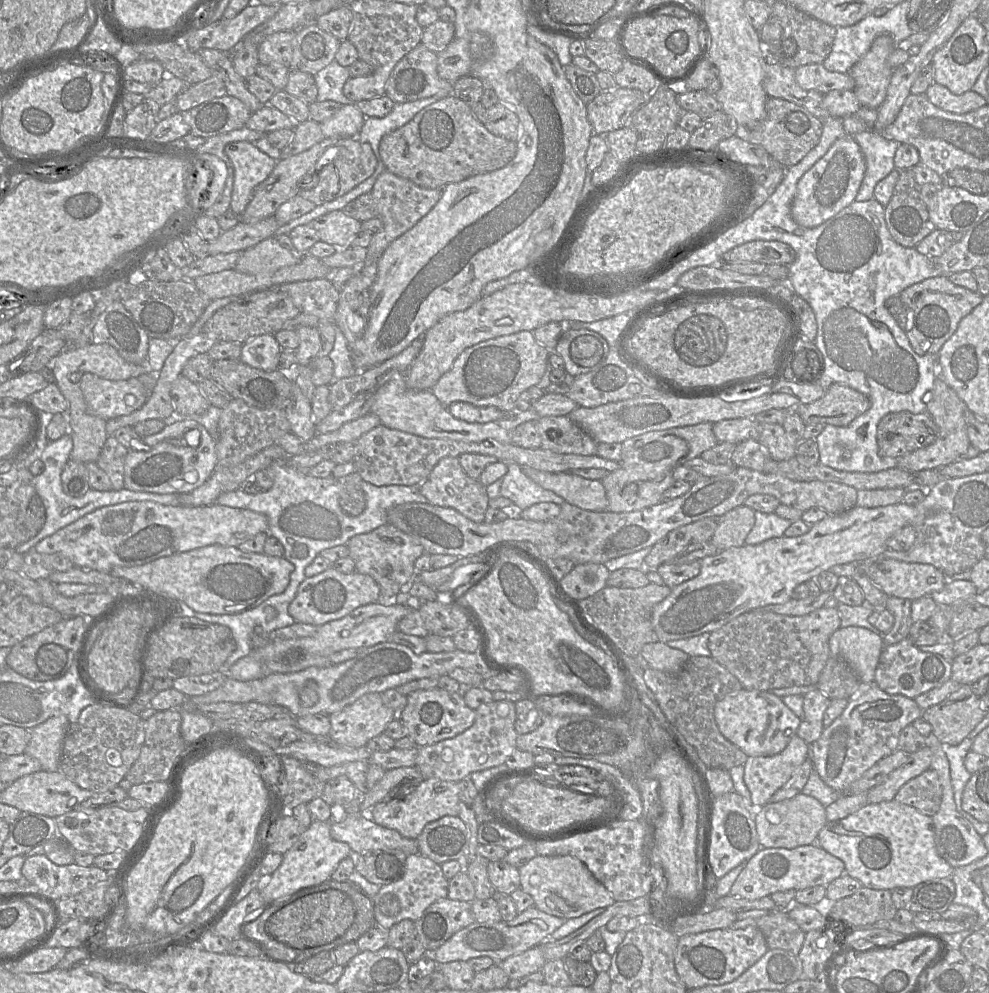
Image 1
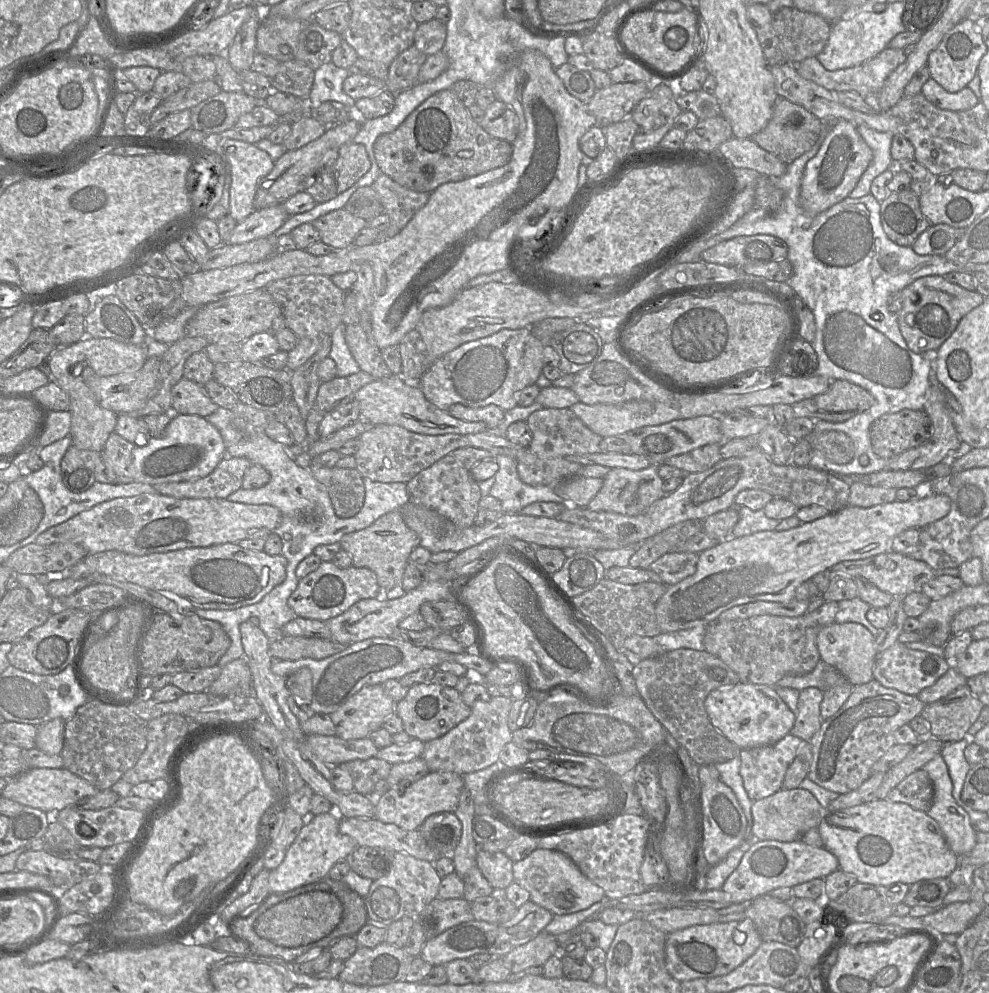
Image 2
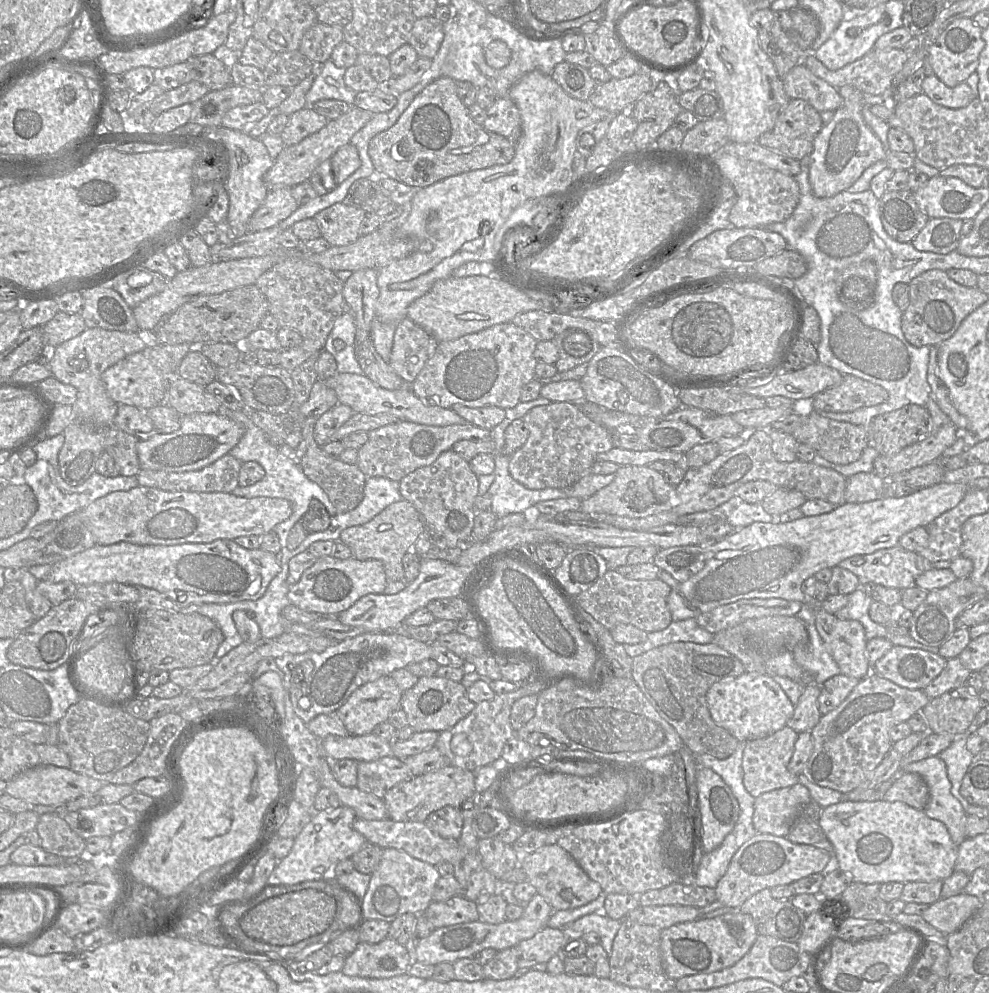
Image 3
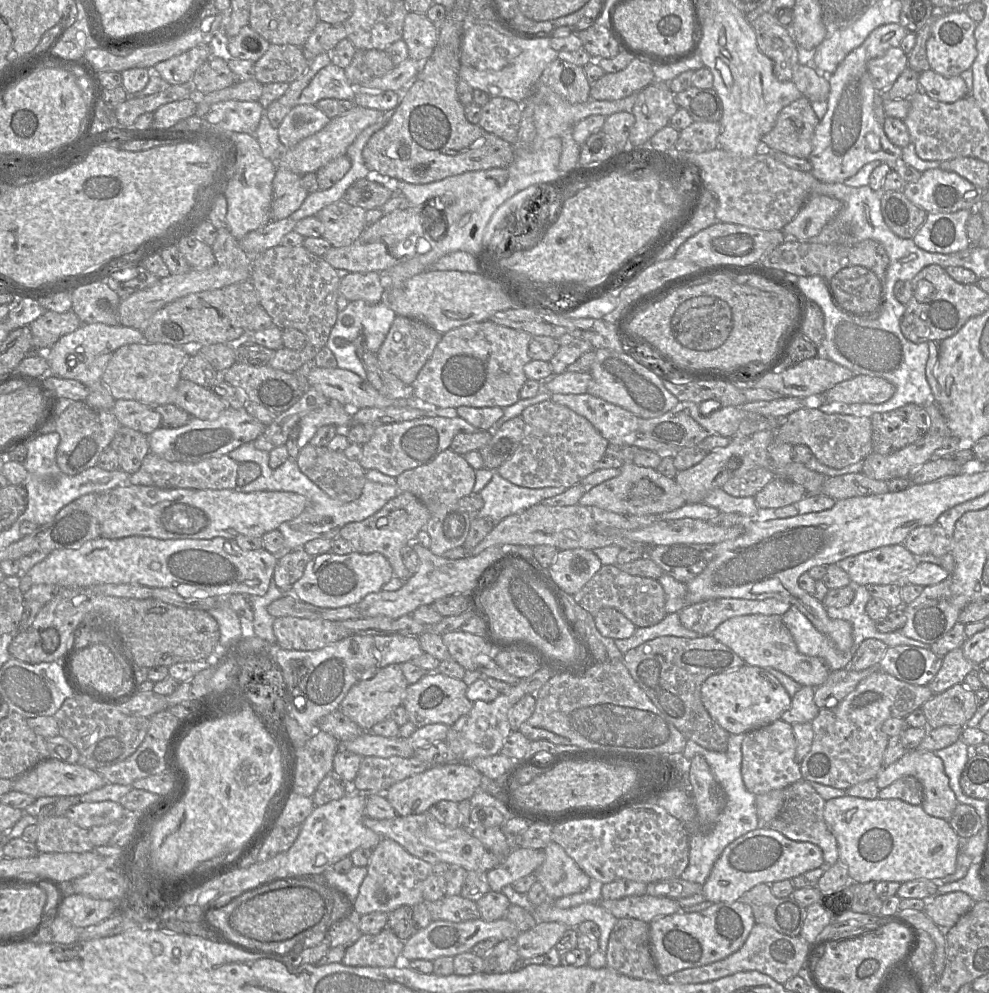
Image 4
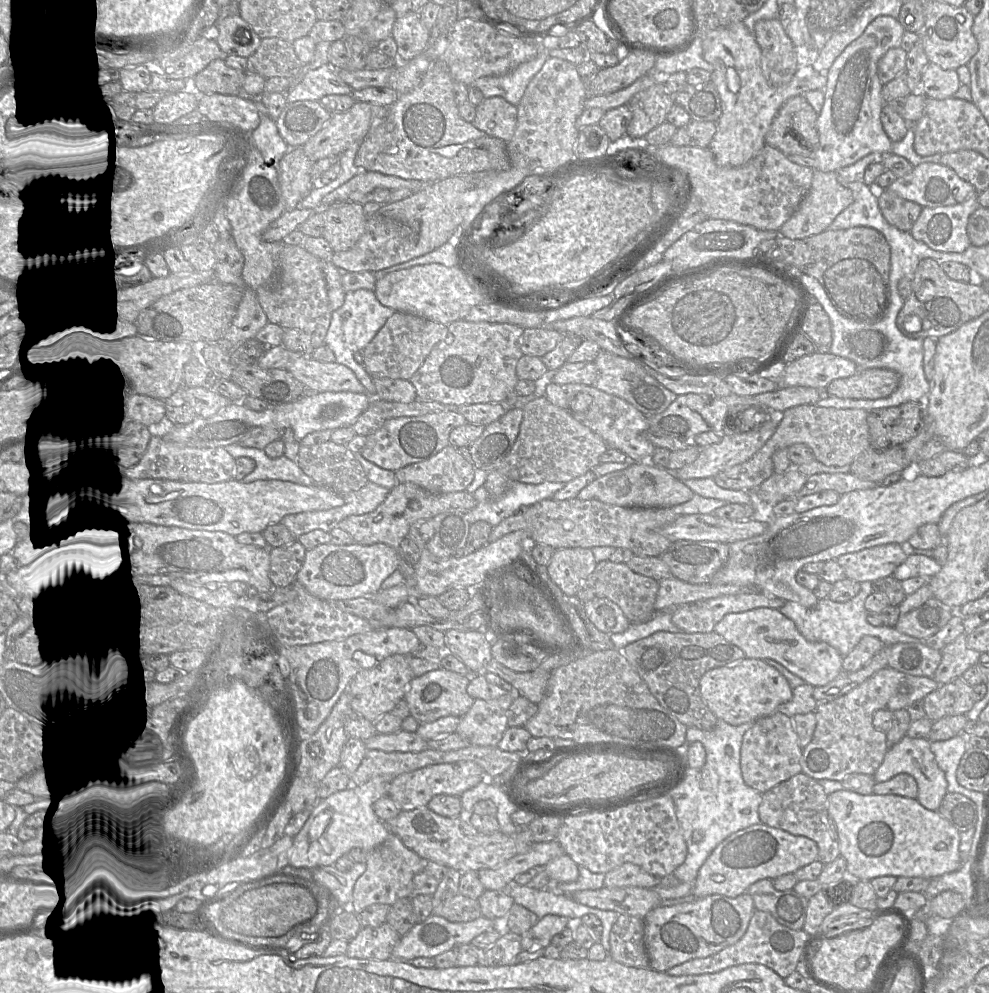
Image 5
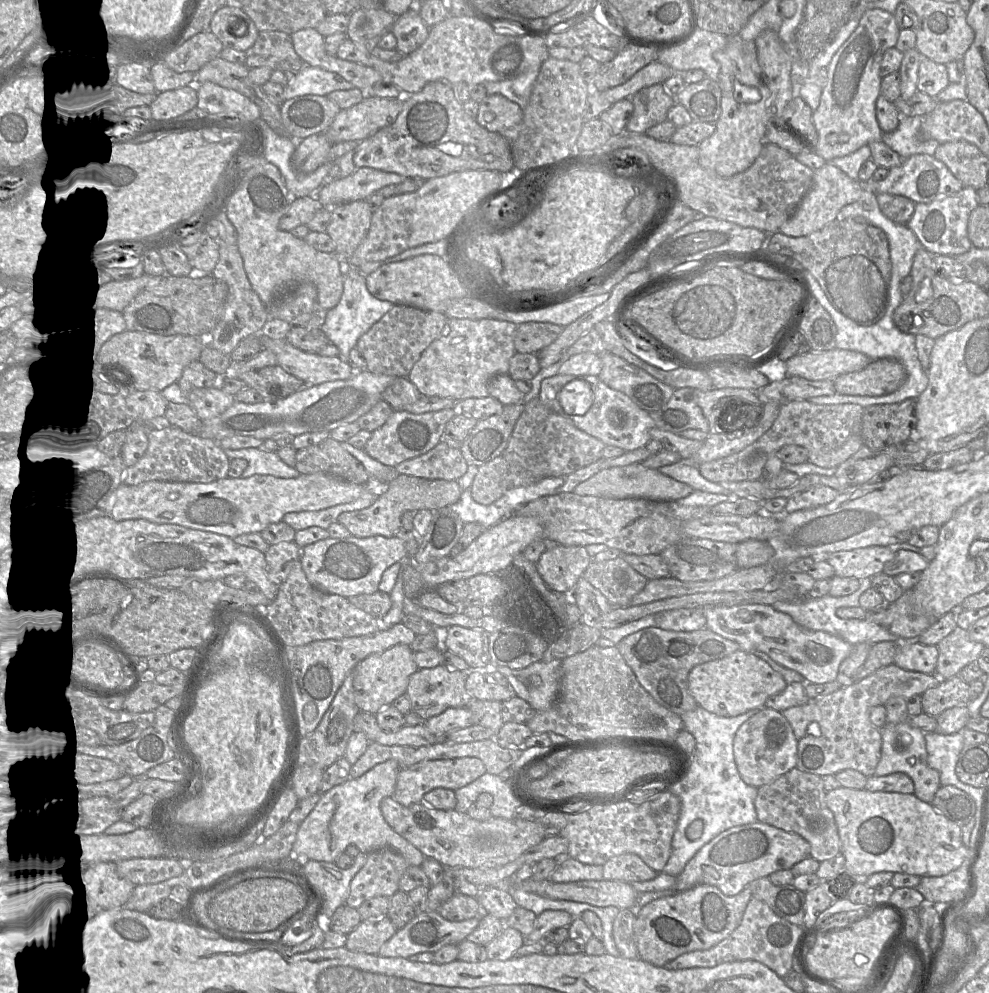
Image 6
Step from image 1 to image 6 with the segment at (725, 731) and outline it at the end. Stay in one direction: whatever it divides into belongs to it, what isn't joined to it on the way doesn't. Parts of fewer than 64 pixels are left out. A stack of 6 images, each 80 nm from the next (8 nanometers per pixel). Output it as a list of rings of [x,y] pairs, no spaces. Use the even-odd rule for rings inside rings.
[[[738,650],[731,655],[695,666],[689,674],[689,688],[698,705],[720,716],[733,717],[763,707],[769,697],[785,690],[789,683],[772,666],[753,652]]]

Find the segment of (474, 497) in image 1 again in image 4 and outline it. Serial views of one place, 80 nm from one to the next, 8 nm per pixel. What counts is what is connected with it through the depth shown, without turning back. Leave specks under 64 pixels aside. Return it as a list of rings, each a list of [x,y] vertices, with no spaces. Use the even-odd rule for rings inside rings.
[[[448,448],[441,452],[430,463],[406,470],[396,477],[399,492],[410,492],[428,509],[430,519],[426,530],[430,536],[430,551],[443,556],[448,550],[463,547],[471,524],[469,513],[462,510],[458,502],[472,493],[475,484],[475,470],[464,459],[464,456]]]

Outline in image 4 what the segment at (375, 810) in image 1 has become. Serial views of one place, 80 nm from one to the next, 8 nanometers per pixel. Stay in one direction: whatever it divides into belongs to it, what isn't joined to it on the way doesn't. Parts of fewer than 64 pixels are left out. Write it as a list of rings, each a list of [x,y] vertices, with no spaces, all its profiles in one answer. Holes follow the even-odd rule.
[[[468,762],[449,763],[433,766],[426,771],[396,782],[384,793],[399,816],[423,814],[440,801],[448,800],[460,803],[470,800],[480,787],[482,774]]]

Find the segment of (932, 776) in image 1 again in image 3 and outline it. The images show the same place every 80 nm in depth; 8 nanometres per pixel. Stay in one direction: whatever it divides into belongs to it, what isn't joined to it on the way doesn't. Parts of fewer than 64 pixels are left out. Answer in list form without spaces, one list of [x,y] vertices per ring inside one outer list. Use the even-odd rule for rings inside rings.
[[[904,773],[896,776],[895,782],[883,794],[889,802],[901,801],[907,805],[924,810],[930,799],[927,783],[918,773]]]

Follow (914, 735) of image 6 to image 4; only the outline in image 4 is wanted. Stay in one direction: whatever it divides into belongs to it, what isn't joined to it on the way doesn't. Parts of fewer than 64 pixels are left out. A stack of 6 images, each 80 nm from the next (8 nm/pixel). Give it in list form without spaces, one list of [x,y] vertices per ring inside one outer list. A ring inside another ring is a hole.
[[[908,749],[907,752],[896,762],[883,767],[877,774],[875,781],[879,789],[892,784],[897,779],[911,775],[916,777],[923,787],[922,807],[931,816],[950,820],[954,809],[959,803],[953,790],[950,788],[950,781],[945,773],[944,763],[935,752],[919,749]]]

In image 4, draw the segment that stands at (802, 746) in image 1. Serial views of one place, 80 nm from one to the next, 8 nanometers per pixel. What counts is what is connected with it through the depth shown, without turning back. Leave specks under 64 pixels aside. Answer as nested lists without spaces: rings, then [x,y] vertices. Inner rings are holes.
[[[778,719],[745,734],[742,742],[741,774],[745,787],[754,795],[784,789],[802,778],[800,764],[795,759],[796,739],[792,725]]]

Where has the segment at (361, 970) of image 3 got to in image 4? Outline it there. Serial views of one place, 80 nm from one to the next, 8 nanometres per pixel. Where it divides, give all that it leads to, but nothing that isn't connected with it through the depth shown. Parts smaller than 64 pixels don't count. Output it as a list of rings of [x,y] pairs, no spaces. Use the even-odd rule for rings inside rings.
[[[388,927],[380,933],[362,934],[345,950],[342,963],[356,967],[392,967],[402,962],[404,942]]]

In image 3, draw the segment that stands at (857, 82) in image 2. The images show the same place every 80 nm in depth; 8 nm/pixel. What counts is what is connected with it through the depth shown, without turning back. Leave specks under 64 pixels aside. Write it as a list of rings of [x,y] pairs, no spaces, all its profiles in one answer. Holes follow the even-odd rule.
[[[873,49],[862,58],[836,71],[831,71],[826,68],[813,55],[810,55],[805,59],[804,65],[815,76],[826,81],[836,89],[839,89],[845,85],[850,85],[862,94],[887,95],[888,93],[891,93],[893,78],[903,68],[903,65],[908,60],[908,57],[909,55],[907,55],[902,49]]]

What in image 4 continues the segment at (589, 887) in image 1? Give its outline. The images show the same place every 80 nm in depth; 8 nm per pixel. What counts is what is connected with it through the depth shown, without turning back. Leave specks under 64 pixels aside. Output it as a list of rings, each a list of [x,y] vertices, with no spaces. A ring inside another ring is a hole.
[[[552,841],[544,851],[545,860],[534,874],[551,899],[580,893],[589,887],[590,877],[560,845]]]

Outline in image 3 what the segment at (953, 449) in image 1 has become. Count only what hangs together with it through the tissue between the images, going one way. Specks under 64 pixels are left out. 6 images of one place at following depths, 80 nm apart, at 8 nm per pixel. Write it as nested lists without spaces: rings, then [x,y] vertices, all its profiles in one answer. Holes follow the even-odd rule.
[[[931,389],[931,397],[929,398],[925,408],[928,410],[928,412],[932,418],[931,433],[926,438],[922,439],[921,441],[919,441],[911,446],[904,448],[902,451],[900,451],[899,453],[897,453],[893,456],[881,456],[881,455],[878,456],[873,464],[874,465],[873,472],[876,475],[878,475],[881,478],[890,477],[890,476],[900,473],[900,472],[908,471],[908,470],[911,470],[911,469],[914,469],[917,467],[924,466],[929,463],[933,463],[933,462],[939,460],[942,457],[943,452],[948,447],[950,447],[951,445],[953,445],[955,443],[955,441],[959,437],[959,432],[956,429],[956,427],[954,426],[954,424],[952,423],[952,421],[948,418],[948,416],[946,414],[944,414],[942,412],[942,410],[939,408],[939,406],[937,405],[935,399],[932,397],[932,389]]]

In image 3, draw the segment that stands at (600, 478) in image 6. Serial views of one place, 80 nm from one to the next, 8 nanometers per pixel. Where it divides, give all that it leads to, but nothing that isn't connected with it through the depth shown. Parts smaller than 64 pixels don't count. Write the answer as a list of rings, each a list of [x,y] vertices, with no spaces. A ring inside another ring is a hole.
[[[620,466],[614,480],[606,487],[580,503],[585,513],[607,513],[629,518],[645,518],[660,512],[669,511],[675,505],[676,487],[669,485],[662,473],[648,466]]]

